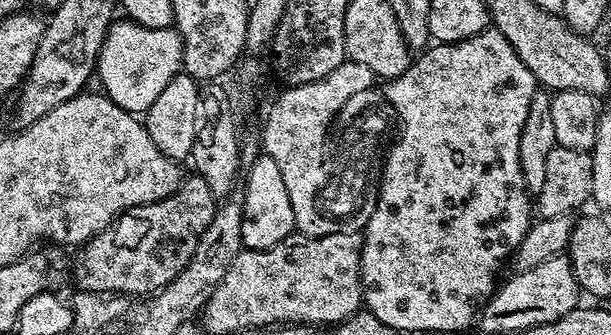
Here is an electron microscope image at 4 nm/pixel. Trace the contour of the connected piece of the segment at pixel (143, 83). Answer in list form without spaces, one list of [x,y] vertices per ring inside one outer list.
[[[121,19],[112,22],[106,35],[105,43],[99,52],[96,74],[103,85],[101,87],[104,94],[111,101],[127,112],[145,113],[148,107],[153,105],[157,96],[161,95],[162,88],[182,70],[182,63],[183,40],[173,27],[147,28],[129,19]]]

